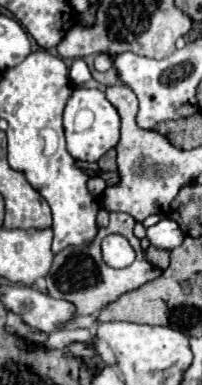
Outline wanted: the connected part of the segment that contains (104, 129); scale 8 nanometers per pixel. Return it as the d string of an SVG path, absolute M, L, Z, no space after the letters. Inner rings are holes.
M74 88L72 98L64 108L64 132L68 142L68 152L78 162L98 162L108 150L116 148L120 142L120 114L108 102L104 92Z

